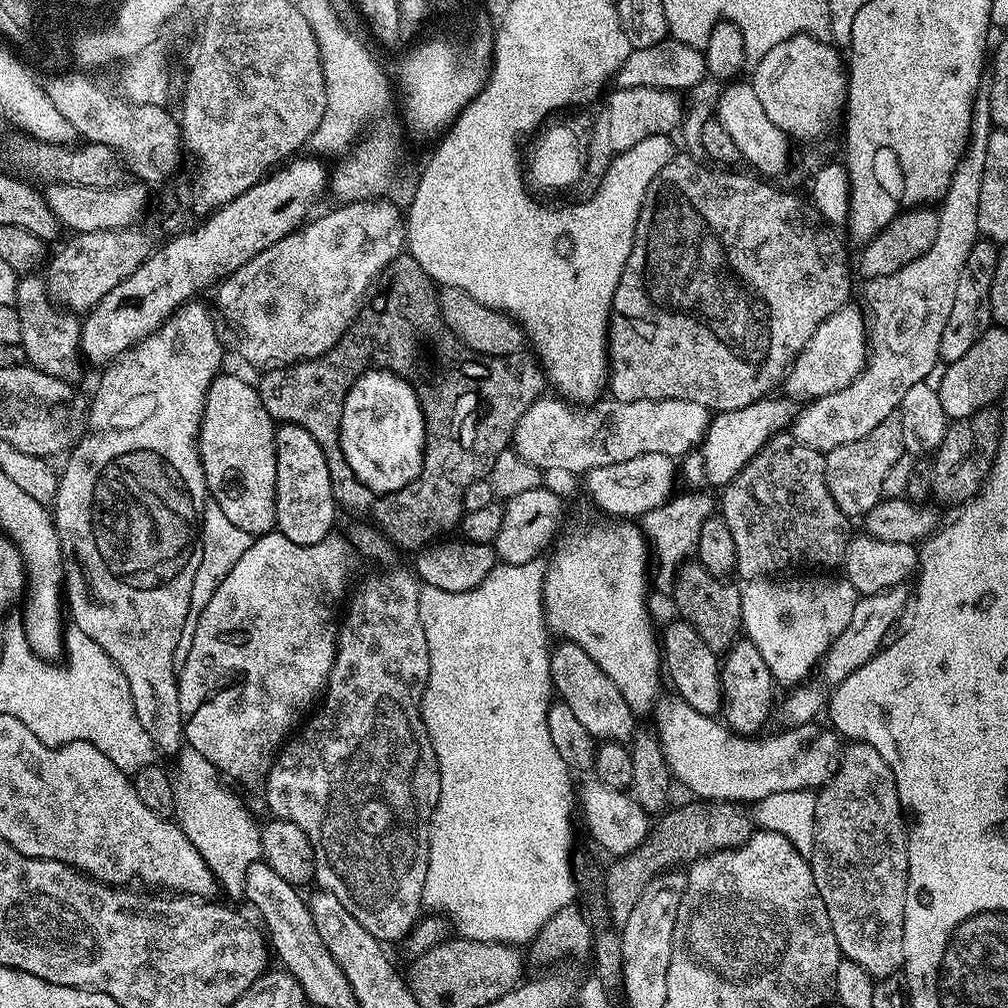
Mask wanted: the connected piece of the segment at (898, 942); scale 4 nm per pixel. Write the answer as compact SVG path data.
M867 742L849 743L840 753L840 763L837 764L832 779L816 792L816 841L810 853L810 863L814 882L818 886L818 894L822 894L822 902L826 902L826 914L830 914L830 922L834 926L834 938L840 947L841 957L853 960L873 978L899 973L904 966L904 895L908 885L908 824L905 809L900 806L894 774L890 766L886 766L886 758L882 758L882 754L878 754L878 750L874 750L874 746L870 746Z

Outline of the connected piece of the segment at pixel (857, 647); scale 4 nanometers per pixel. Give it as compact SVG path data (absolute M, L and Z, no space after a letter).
M904 584L878 594L859 597L850 616L850 623L842 630L842 634L836 636L834 642L828 647L826 654L817 664L809 680L793 687L782 710L791 725L811 723L817 719L817 714L827 707L828 699L832 696L832 690L840 685L845 678L856 669L860 669L872 656L875 656L885 643L886 633L896 624L896 619L904 612L904 607L909 607L910 592L907 592Z

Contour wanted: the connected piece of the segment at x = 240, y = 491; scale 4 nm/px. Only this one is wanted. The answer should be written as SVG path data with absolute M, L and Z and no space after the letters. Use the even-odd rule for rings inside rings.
M217 375L208 388L204 413L200 419L198 447L204 467L207 491L216 499L215 507L234 524L253 538L273 531L276 522L276 429L272 415L262 406L262 398L240 376Z

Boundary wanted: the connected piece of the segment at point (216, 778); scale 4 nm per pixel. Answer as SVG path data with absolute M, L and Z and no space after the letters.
M181 747L176 760L176 772L172 781L174 798L176 799L175 819L181 830L190 838L194 850L202 854L206 866L216 876L216 883L228 896L244 895L244 884L250 878L248 872L255 860L261 859L260 830L248 808L227 788L229 785L222 779L213 764L198 750Z

